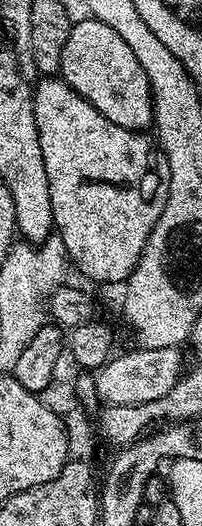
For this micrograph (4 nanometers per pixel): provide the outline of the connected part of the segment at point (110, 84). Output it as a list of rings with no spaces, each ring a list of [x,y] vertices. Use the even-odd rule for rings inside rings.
[[[84,17],[80,23],[79,20],[72,22],[69,41],[65,41],[65,49],[61,49],[59,70],[61,78],[78,95],[85,97],[85,101],[89,101],[89,105],[93,105],[97,113],[109,117],[113,125],[121,129],[141,132],[146,132],[152,126],[155,117],[155,102],[151,100],[149,77],[145,77],[145,69],[141,69],[137,57],[133,57],[133,49],[129,49],[129,45],[125,45],[125,41],[115,30],[109,29],[109,25],[90,17]]]

